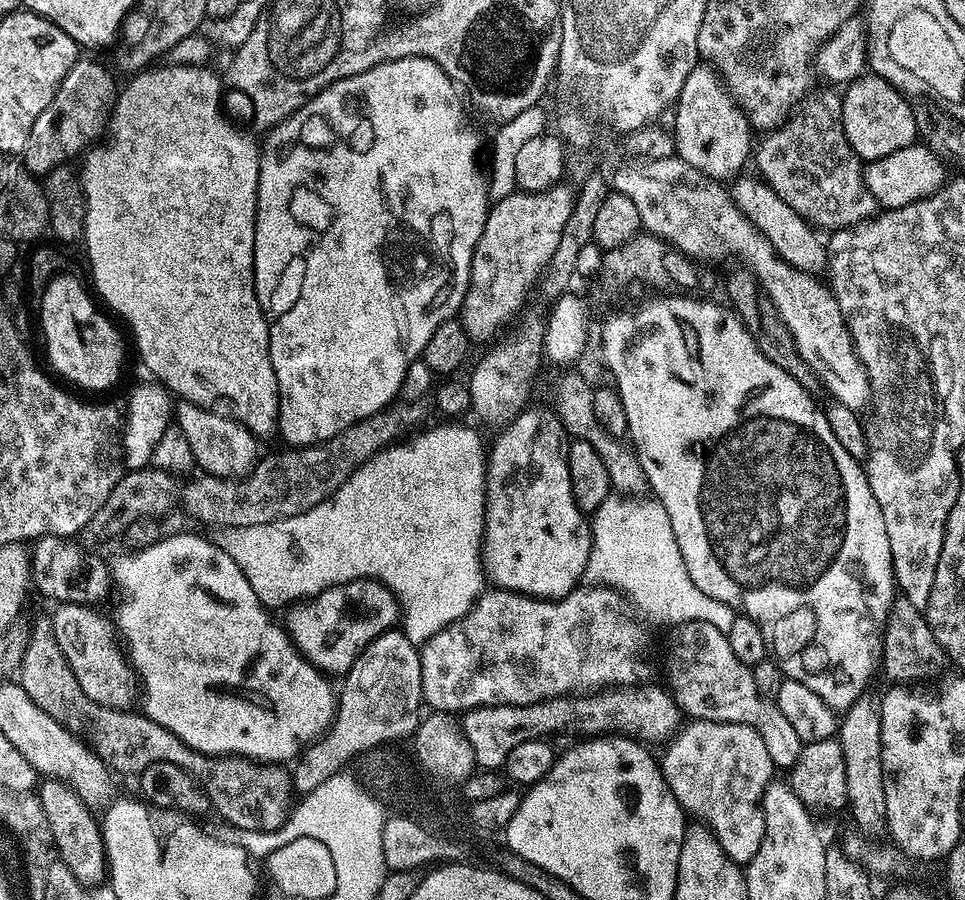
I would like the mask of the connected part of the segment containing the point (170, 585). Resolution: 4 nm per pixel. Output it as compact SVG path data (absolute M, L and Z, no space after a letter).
M180 532L177 536L165 535L164 539L139 550L124 552L110 560L110 580L114 588L120 591L120 601L116 604L114 628L126 649L126 659L133 673L138 677L138 688L144 691L143 715L149 716L158 726L166 726L170 734L207 756L241 756L251 762L283 765L283 760L295 761L302 749L315 744L332 727L336 717L337 693L332 692L332 684L321 669L315 668L308 657L292 643L292 637L283 627L280 628L271 620L269 609L254 594L246 574L238 570L234 558L226 554L219 543L211 544L204 536L191 536Z

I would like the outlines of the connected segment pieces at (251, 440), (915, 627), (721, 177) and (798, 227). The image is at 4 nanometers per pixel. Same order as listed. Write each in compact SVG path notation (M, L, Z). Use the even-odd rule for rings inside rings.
M177 399L174 404L174 422L186 434L190 450L196 459L196 468L201 473L229 478L247 474L256 466L258 438L247 428L228 416L211 412L188 400Z
M893 595L888 610L888 617L882 629L882 643L880 645L882 668L892 679L892 682L922 682L926 676L935 677L940 666L946 662L944 648L934 638L928 625L927 615L918 607L913 606L910 598Z
M704 62L696 63L686 82L682 82L680 97L674 105L675 112L674 135L679 159L721 182L735 177L747 160L749 163L754 148L754 129L748 122L747 112L737 104L736 97L714 67Z
M743 176L733 179L732 186L730 184L730 195L736 209L768 241L768 245L785 264L789 264L799 272L823 273L828 267L828 250L825 241L816 237L819 236L817 229L813 228L805 217L790 210L790 206L786 206L786 202L782 202L782 198L778 198L776 189L765 184L763 179L751 180L750 177Z

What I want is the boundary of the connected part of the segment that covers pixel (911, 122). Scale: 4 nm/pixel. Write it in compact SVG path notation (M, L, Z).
M863 74L847 83L840 98L842 130L846 130L846 142L850 142L861 161L886 158L886 154L894 154L894 150L917 143L916 113L908 100L900 89L875 74Z

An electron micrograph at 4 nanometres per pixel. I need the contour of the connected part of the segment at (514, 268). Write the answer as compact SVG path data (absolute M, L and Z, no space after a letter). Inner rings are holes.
M561 182L541 192L517 190L487 209L484 229L472 251L466 298L458 313L469 341L494 335L523 306L528 287L543 277L576 205L576 192L566 185Z

